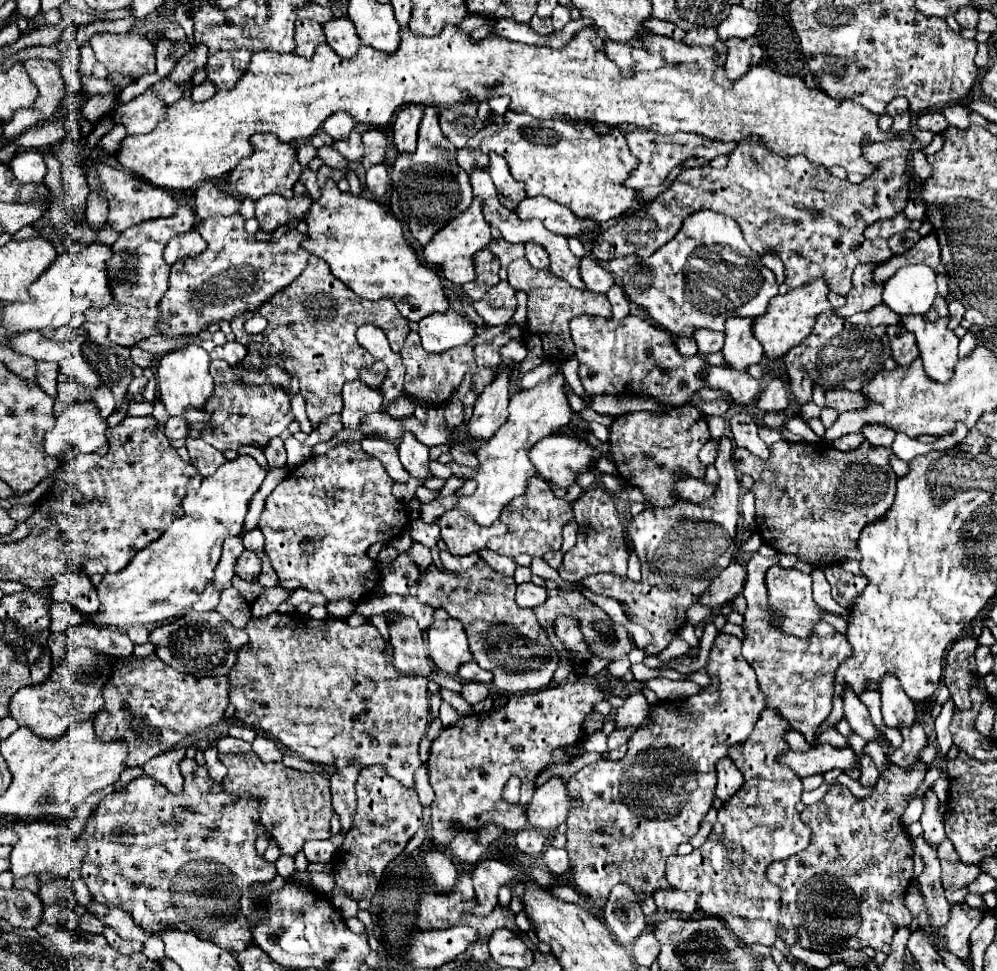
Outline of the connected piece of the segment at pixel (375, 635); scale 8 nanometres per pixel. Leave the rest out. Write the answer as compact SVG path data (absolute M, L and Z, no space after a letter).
M291 612L291 614L271 614L267 618L273 618L273 632L249 632L249 644L245 644L243 650L239 650L237 664L229 672L231 680L231 690L229 690L229 700L235 706L235 718L247 726L259 728L267 732L271 738L281 742L285 748L297 752L301 758L307 758L311 762L323 764L323 766L335 766L341 768L351 762L359 762L361 766L371 766L371 764L385 764L387 774L399 780L403 786L413 786L413 774L421 766L419 760L419 742L423 734L427 732L427 724L431 718L429 712L429 692L427 692L427 680L423 678L405 678L397 672L393 666L393 646L381 636L381 632L373 624L361 624L357 628L349 626L343 618L333 618L327 616L323 620L313 620L307 614Z

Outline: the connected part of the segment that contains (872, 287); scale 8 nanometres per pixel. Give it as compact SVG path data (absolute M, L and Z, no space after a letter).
M863 264L863 266L857 266L855 268L855 274L853 274L853 288L851 292L845 296L847 304L837 308L835 312L849 318L851 314L857 314L857 312L867 312L871 310L873 306L881 304L883 298L883 284L875 284L873 282L873 274L871 274L873 268L869 268L869 264Z

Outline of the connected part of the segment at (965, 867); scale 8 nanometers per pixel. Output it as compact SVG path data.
M943 840L937 848L937 856L941 860L941 868L943 868L943 888L965 888L969 882L973 882L979 874L981 868L979 864L963 864L951 844L951 840Z

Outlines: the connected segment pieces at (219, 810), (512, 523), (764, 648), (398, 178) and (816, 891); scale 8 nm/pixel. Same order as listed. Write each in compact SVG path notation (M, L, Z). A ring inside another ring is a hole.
M185 758L179 766L185 778L181 794L171 794L157 780L141 776L101 800L97 810L87 818L79 840L87 850L81 876L93 900L123 908L131 914L135 924L143 924L151 936L159 934L163 928L175 928L195 932L201 940L211 940L227 952L245 950L247 944L251 944L251 922L265 914L259 902L255 902L255 896L251 896L249 886L253 882L269 882L277 874L275 864L265 862L255 852L259 800L248 794L223 793L223 786L209 776L207 768L191 758Z
M531 478L529 486L523 496L517 496L507 504L507 508L501 512L499 520L507 526L507 534L497 540L491 550L495 550L501 556L519 556L519 554L529 554L529 556L543 556L545 552L561 550L563 538L561 530L567 522L573 520L573 510L567 500L561 500L553 494L549 484L543 478Z
M759 552L751 556L747 562L747 582L743 588L743 598L747 602L747 610L743 614L743 656L753 666L759 678L759 686L767 696L767 708L775 708L781 716L805 736L809 744L815 742L817 728L831 712L833 704L833 686L837 668L847 656L851 656L849 642L843 634L835 632L831 626L817 626L807 638L795 638L791 634L779 632L775 624L771 624L771 606L767 600L765 572L771 566L777 566L779 558L765 558Z
M423 108L423 112L417 150L403 152L395 160L389 202L391 214L409 226L419 244L427 244L447 222L467 210L473 200L469 176L455 162L455 146L441 134L439 108Z
M917 764L913 770L891 766L887 770L889 778L881 776L873 794L865 800L857 800L849 788L833 784L821 802L811 804L801 812L801 820L813 830L809 848L789 856L787 860L773 862L767 870L767 878L781 888L781 920L777 936L787 946L799 944L807 950L823 954L837 954L847 948L859 950L865 946L871 946L883 954L891 952L893 934L911 924L911 914L903 906L903 896L913 878L913 844L901 824L901 814L907 806L909 794L923 782L925 770L925 764Z

